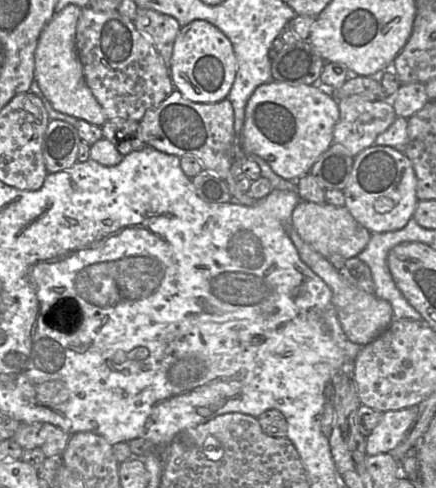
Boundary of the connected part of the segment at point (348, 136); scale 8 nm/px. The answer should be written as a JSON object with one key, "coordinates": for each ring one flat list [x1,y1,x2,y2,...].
{"coordinates":[[348,97,338,100,338,107,339,120,333,129,333,144,344,148,353,158,373,146,377,137,385,132,397,118,390,99,369,101]]}

